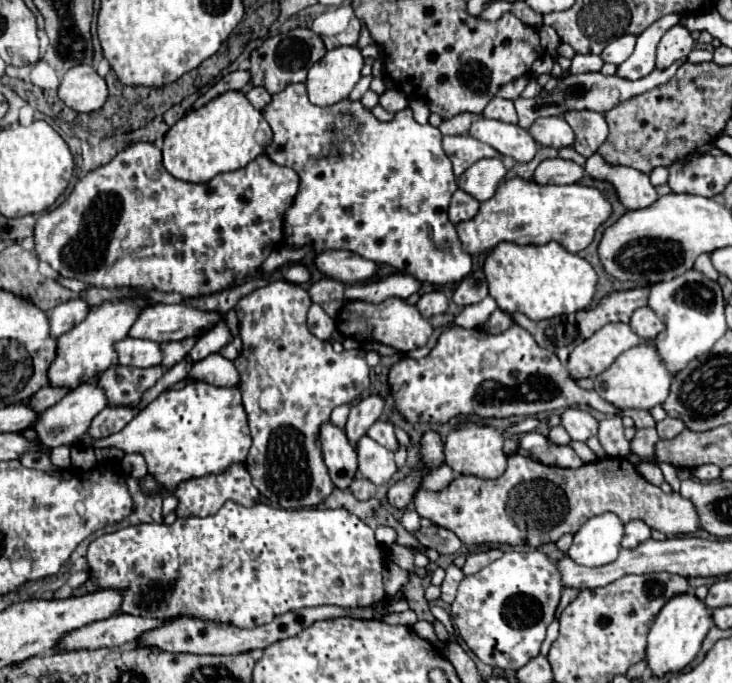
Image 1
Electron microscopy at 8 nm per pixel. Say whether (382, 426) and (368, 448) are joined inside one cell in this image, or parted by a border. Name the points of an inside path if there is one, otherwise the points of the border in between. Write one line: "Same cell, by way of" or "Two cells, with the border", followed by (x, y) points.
Two cells, with the border (367, 436), (370, 436), (372, 439), (374, 439), (374, 441), (377, 441), (380, 445), (386, 447), (386, 449), (390, 449), (390, 451), (394, 452)

